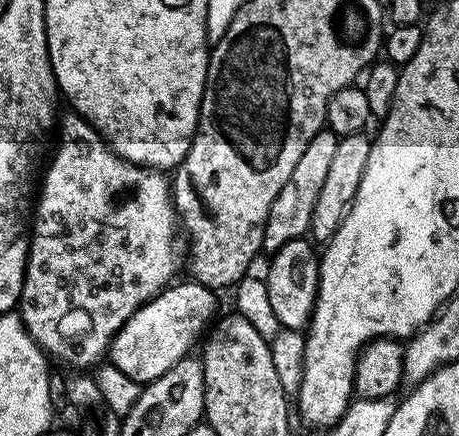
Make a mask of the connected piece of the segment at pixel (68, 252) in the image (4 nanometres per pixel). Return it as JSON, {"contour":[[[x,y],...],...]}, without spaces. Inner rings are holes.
{"contour":[[[70,115],[62,118],[63,134],[59,137],[59,146],[51,157],[51,162],[46,162],[41,173],[43,186],[38,186],[37,200],[33,205],[33,224],[29,229],[29,248],[27,250],[27,270],[23,276],[23,290],[19,296],[17,312],[23,321],[23,326],[29,331],[29,335],[40,349],[47,354],[48,358],[64,361],[72,370],[86,370],[86,365],[95,367],[104,360],[105,354],[111,345],[118,330],[126,321],[134,315],[138,309],[151,301],[172,284],[175,276],[175,229],[177,233],[177,214],[175,202],[171,196],[171,181],[163,178],[158,168],[145,165],[136,165],[134,161],[127,161],[119,156],[114,149],[110,148],[103,140],[94,125],[88,123],[84,117]]]}

